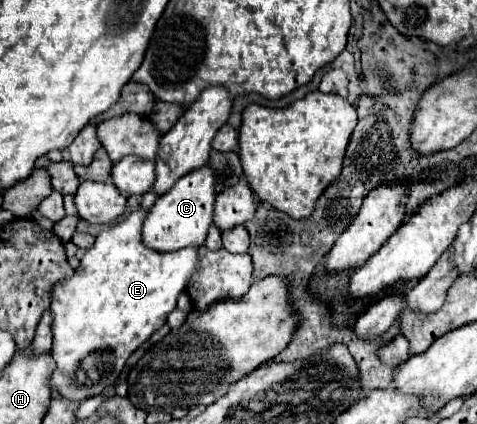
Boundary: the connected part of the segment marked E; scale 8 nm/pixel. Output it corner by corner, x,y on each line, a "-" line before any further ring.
145,210
131,212
125,220
117,222
111,228
105,228
95,246
85,252
81,258
75,276
59,282
51,290
51,330
53,330
53,348
51,356
55,360
55,370
49,378
51,392
63,396
71,402
81,402
91,396
103,394
125,368
127,358
165,322
169,312
175,308
177,296
185,290
193,270
197,268
197,248
189,246
177,252
155,252
143,246
141,226
145,220

